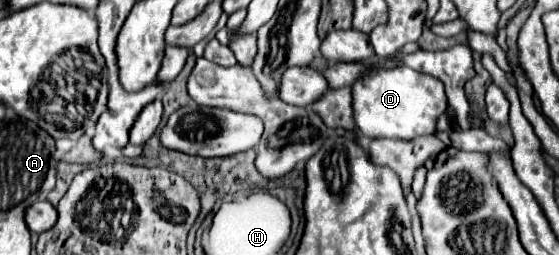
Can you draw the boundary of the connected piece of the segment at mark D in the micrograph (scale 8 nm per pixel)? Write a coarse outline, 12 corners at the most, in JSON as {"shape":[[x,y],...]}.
{"shape":[[411,67],[353,81],[353,119],[373,137],[431,135],[439,79]]}

